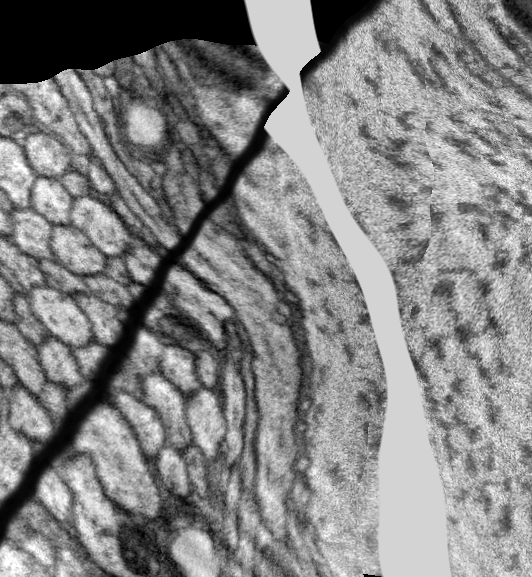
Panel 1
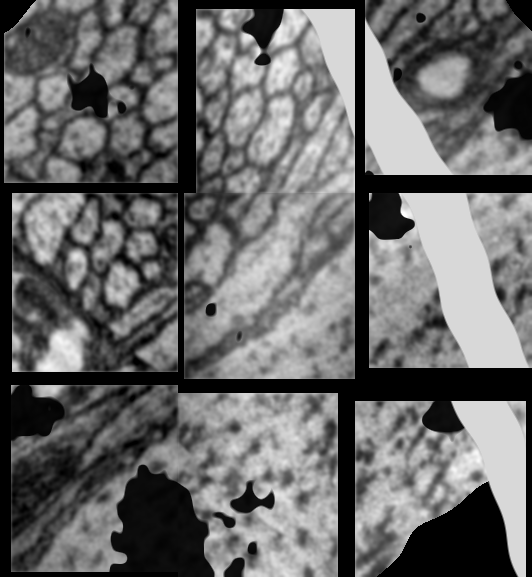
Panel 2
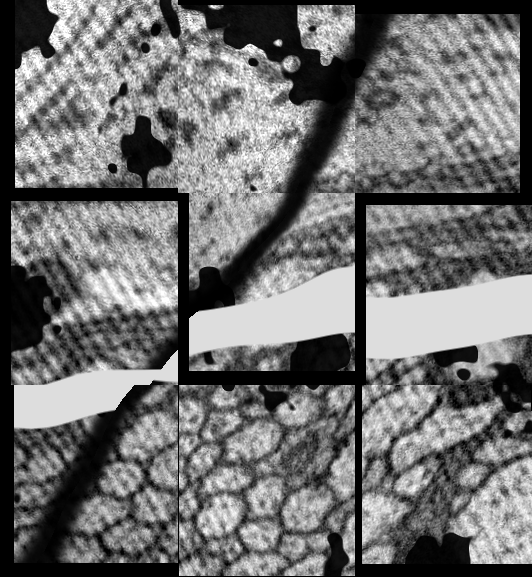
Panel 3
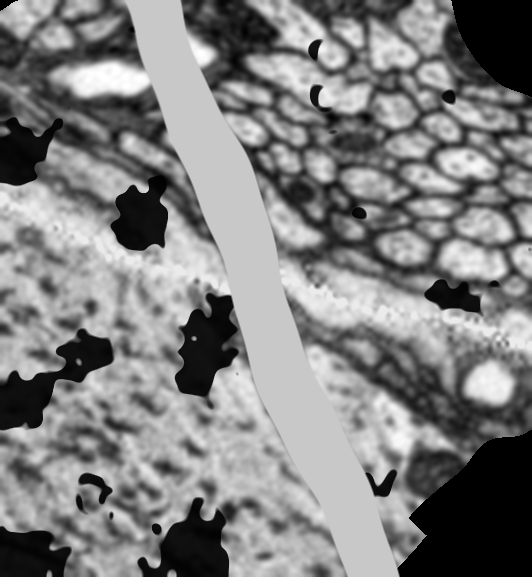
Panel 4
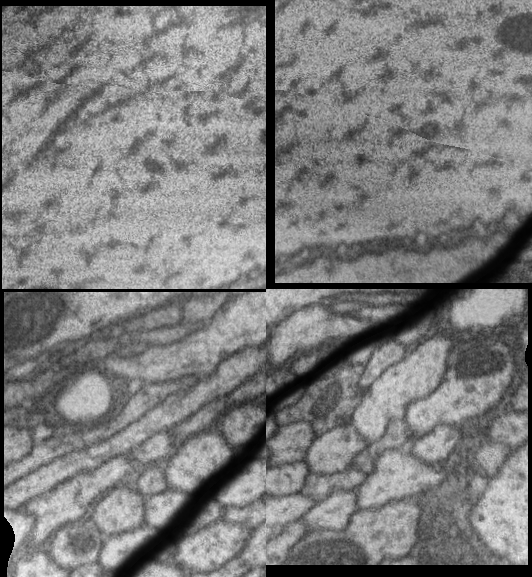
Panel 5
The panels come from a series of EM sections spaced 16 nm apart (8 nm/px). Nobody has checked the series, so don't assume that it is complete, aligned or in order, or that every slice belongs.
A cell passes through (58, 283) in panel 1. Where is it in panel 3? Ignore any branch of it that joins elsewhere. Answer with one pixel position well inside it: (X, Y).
(185, 506)

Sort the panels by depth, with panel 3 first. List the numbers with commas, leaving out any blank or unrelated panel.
3, 4, 5, 2, 1

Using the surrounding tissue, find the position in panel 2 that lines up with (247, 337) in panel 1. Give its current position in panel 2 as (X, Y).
(199, 301)

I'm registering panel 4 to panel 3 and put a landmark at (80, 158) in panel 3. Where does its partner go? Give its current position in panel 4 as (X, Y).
(309, 557)

